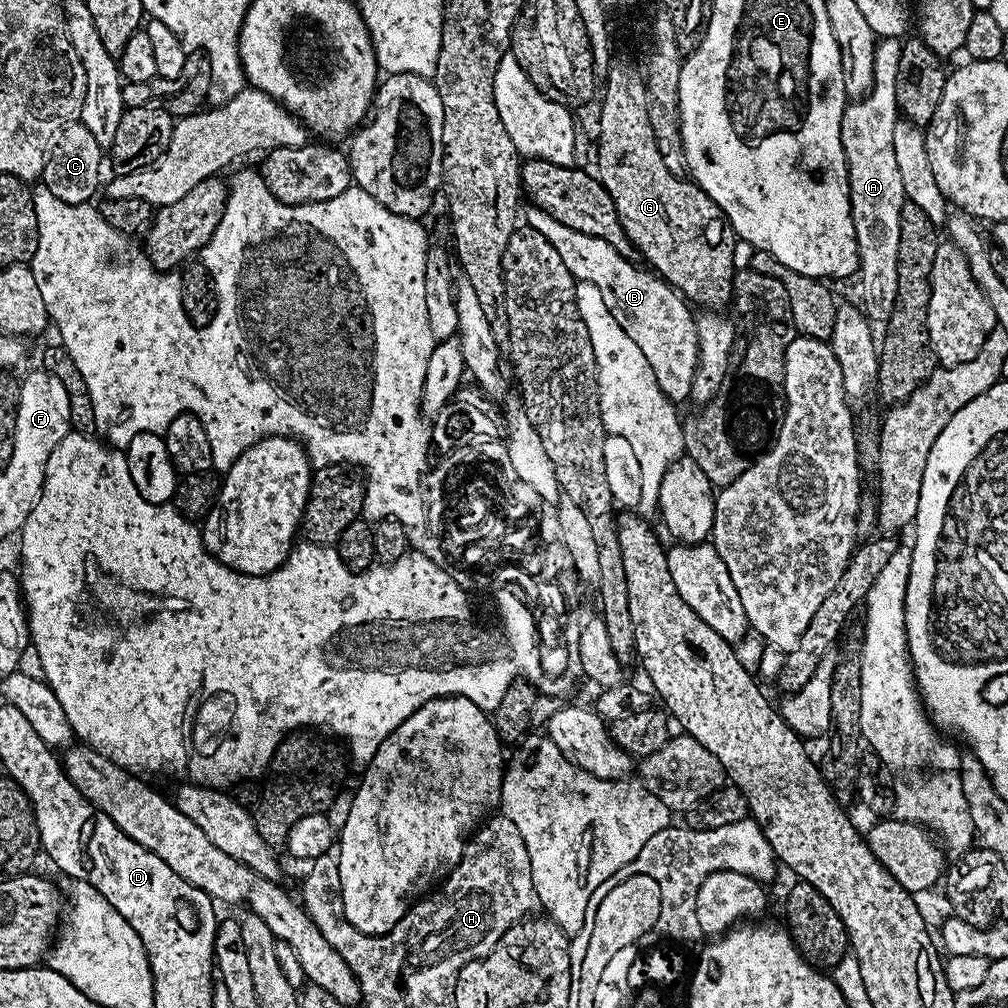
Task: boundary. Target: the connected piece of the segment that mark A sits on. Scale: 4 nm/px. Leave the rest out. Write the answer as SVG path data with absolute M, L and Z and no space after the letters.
M884 38L877 43L874 54L874 82L872 89L861 96L859 100L853 100L845 107L842 114L842 150L846 154L846 166L848 167L848 185L850 186L850 210L852 211L852 221L854 222L854 234L858 242L858 258L860 267L858 269L858 281L860 280L860 296L864 299L862 311L868 317L868 323L873 326L883 326L888 323L890 314L894 310L894 298L898 298L898 234L900 233L900 223L902 222L902 206L906 199L903 192L901 175L898 174L897 159L894 158L894 124L898 119L898 105L896 102L896 83L898 82L898 58L900 57L901 41L896 38Z

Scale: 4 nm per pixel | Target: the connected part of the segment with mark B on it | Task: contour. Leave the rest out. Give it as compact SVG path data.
M529 207L527 227L538 230L558 250L562 262L566 262L566 270L576 277L577 281L587 282L602 290L602 302L606 302L610 314L630 334L630 342L634 342L646 354L646 362L650 362L650 370L654 370L654 378L658 378L658 386L662 386L662 394L673 402L687 401L692 394L692 383L698 366L698 334L696 333L696 316L685 300L671 284L660 279L647 267L639 268L629 257L618 254L610 242L602 242L602 238L590 238L590 234L578 234L578 230L570 230L570 226L562 226L550 214L541 208Z

